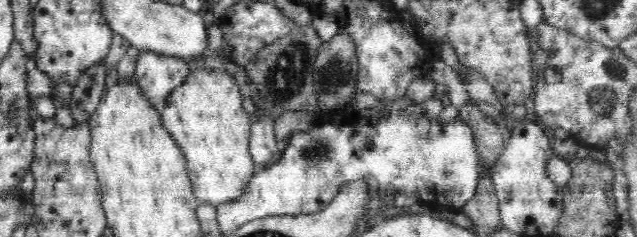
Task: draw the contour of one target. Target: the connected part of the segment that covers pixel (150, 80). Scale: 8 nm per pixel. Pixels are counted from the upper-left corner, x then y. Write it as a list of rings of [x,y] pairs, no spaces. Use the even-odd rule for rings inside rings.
[[[146,51],[137,57],[136,80],[151,104],[162,110],[165,99],[188,76],[190,66],[183,57]]]

